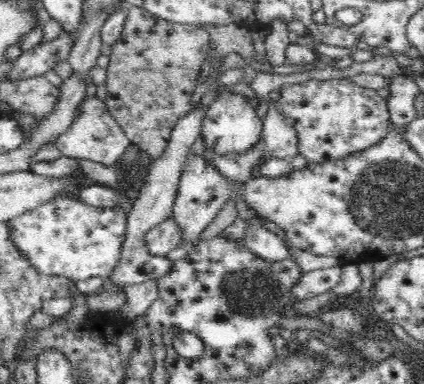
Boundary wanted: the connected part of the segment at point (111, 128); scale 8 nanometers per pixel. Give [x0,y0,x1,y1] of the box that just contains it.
[53,92,131,168]

